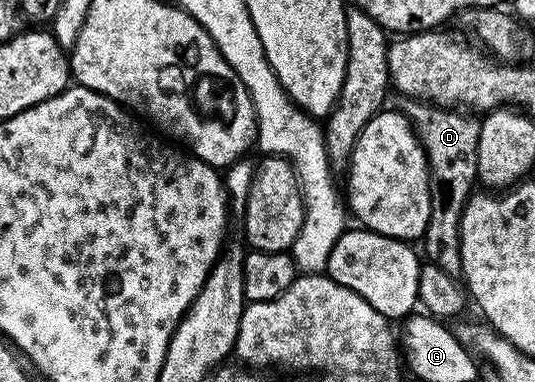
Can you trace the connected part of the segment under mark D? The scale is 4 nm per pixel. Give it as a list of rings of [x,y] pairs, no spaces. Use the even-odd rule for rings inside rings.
[[[406,98],[400,104],[401,114],[406,115],[413,125],[413,132],[425,150],[427,165],[429,166],[429,196],[431,197],[431,217],[427,217],[427,229],[423,236],[425,251],[423,255],[428,262],[439,265],[448,275],[457,277],[461,275],[461,218],[463,209],[470,196],[475,193],[478,186],[477,162],[479,161],[479,129],[481,119],[476,114],[466,113],[461,109],[438,107],[420,99]]]

